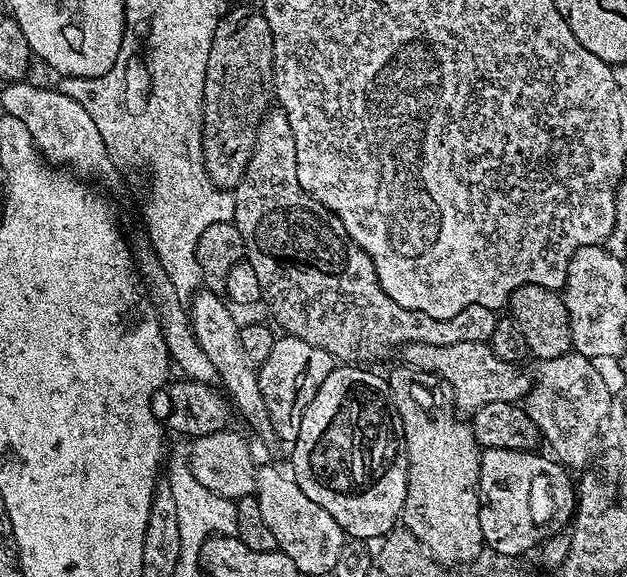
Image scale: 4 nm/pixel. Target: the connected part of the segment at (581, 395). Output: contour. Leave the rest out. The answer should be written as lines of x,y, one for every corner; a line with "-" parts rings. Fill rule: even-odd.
576,353
543,359
536,366
537,372
531,375
535,385
530,386
523,406
541,429
544,442
549,442
548,450
557,462
569,469
581,467
589,459
589,446
598,442
602,420
609,416
611,396
607,384
599,378
592,359

